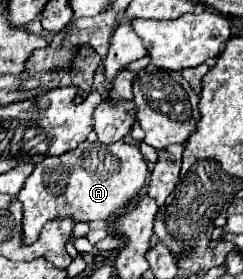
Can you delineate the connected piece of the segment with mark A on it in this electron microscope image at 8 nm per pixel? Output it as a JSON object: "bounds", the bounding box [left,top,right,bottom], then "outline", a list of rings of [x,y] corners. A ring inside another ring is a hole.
{"bounds":[19,140,147,244],"outline":[[[119,140],[113,144],[101,142],[81,142],[75,150],[61,156],[49,156],[35,164],[33,174],[27,178],[23,190],[19,192],[19,202],[23,204],[23,242],[31,244],[39,238],[45,222],[71,216],[77,222],[107,220],[109,216],[123,210],[141,190],[147,178],[147,160],[143,158],[137,144]]]}

